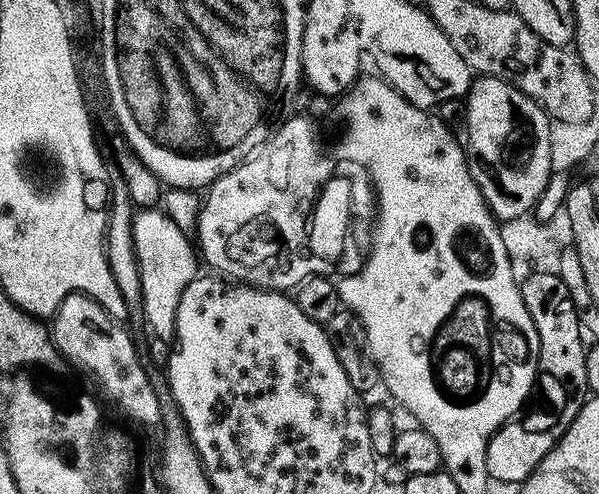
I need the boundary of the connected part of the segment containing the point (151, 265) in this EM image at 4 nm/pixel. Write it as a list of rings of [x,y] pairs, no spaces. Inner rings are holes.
[[[142,209],[133,220],[133,239],[143,284],[143,322],[161,342],[172,343],[177,337],[177,317],[183,292],[199,276],[198,257],[189,244],[190,235],[180,230],[164,209]]]

